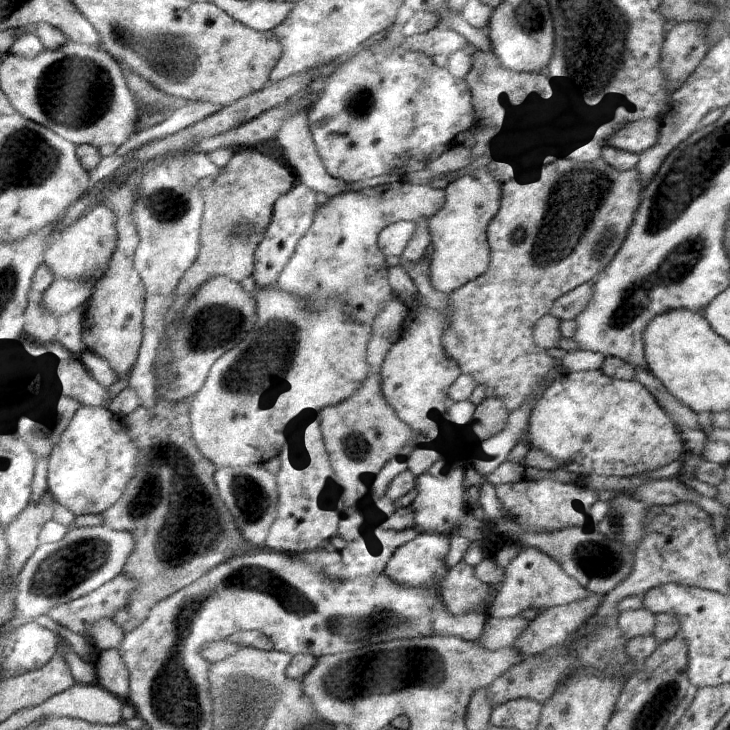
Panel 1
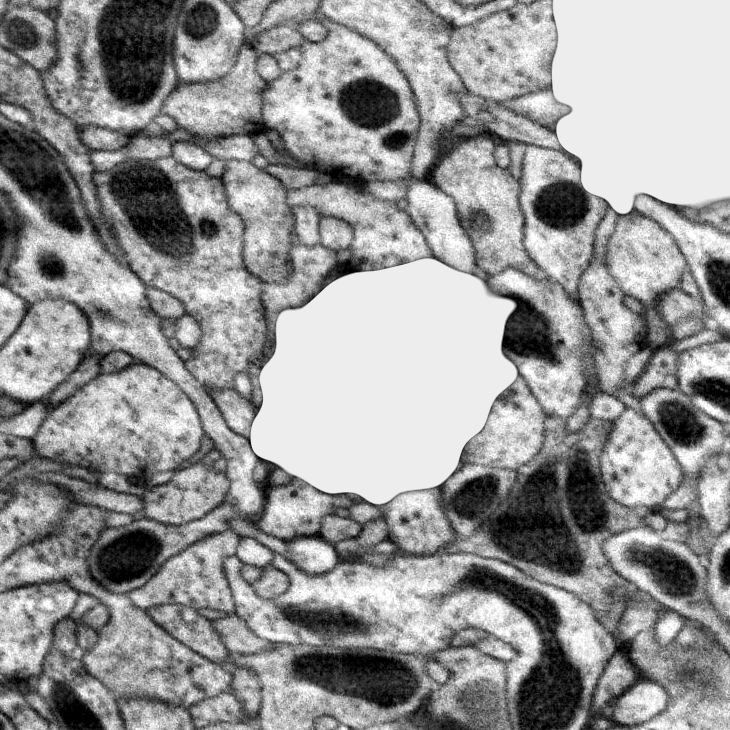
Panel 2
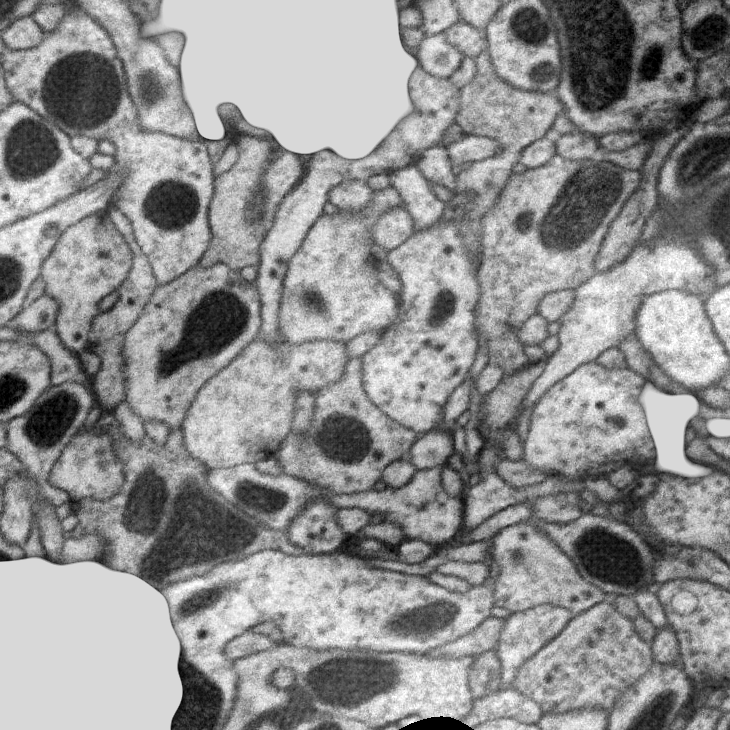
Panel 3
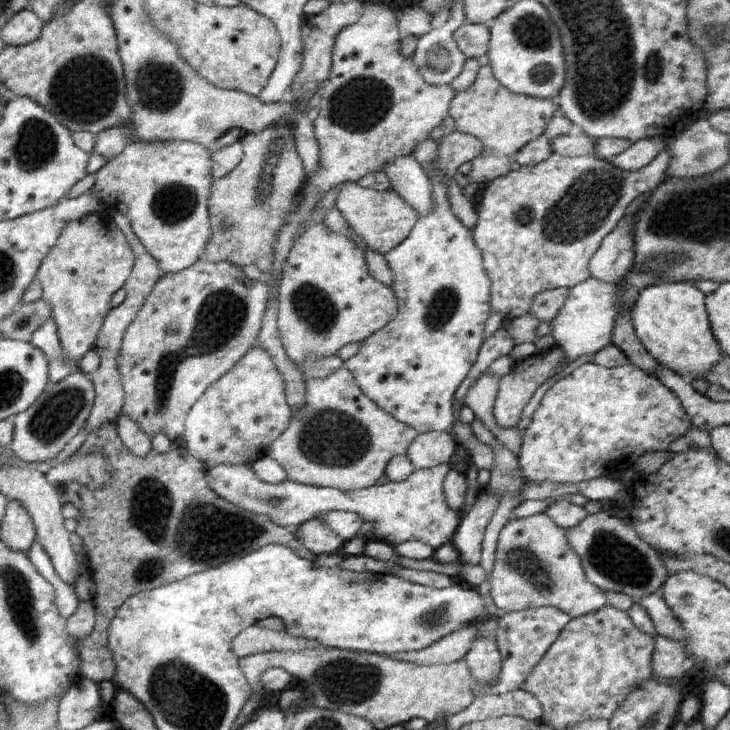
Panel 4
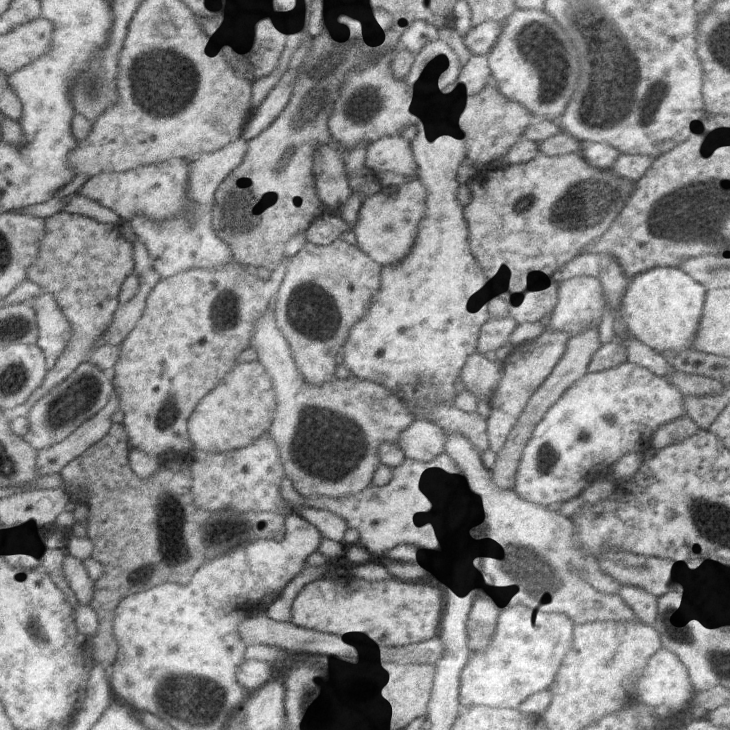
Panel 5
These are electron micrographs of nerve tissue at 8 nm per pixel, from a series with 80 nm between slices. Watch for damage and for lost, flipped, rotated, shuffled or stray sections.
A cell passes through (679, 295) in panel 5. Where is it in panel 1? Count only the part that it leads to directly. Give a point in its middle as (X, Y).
(703, 371)

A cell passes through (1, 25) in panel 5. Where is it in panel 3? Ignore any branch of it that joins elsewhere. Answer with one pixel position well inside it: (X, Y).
(24, 34)

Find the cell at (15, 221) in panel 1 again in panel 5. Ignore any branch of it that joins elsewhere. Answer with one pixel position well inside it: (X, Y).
(0, 179)

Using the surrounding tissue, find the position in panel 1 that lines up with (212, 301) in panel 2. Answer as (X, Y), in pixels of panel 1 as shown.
(517, 301)

